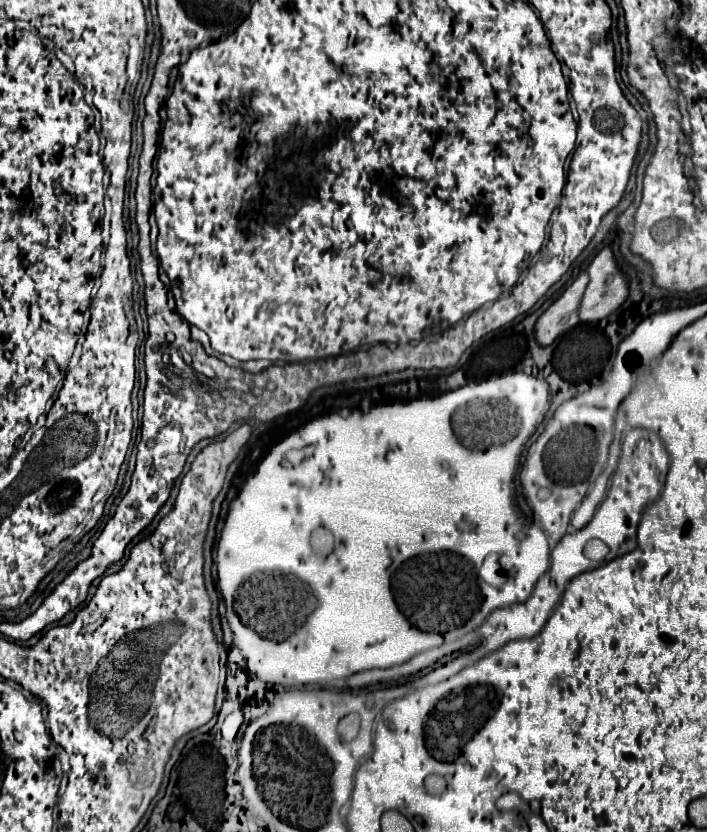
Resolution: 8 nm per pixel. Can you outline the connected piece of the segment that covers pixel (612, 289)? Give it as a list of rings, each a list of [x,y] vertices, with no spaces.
[[[602,248],[588,266],[590,284],[586,288],[580,316],[584,322],[598,322],[616,312],[630,296],[626,274],[614,260],[612,248]]]

